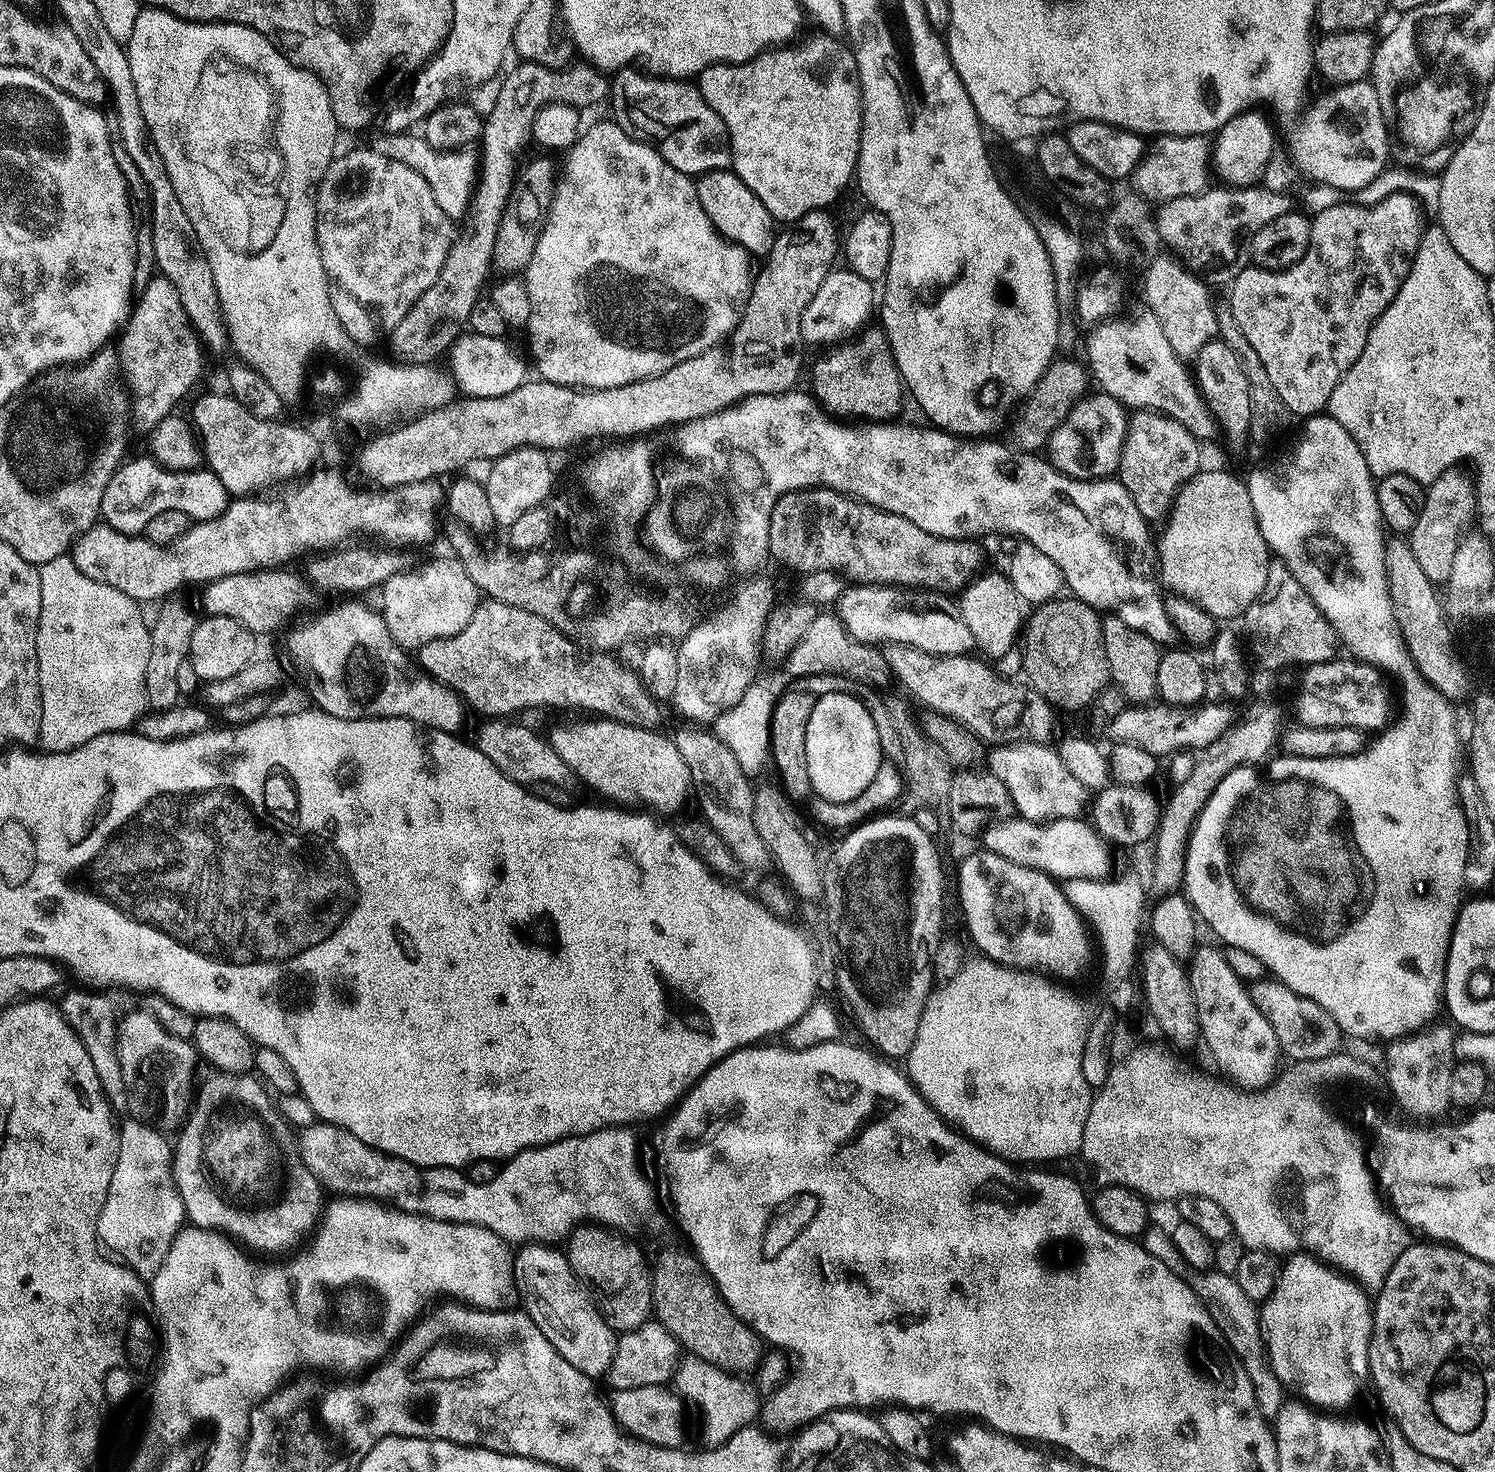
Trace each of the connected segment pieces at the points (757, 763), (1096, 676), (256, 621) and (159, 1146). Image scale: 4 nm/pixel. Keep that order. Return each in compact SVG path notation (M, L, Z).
M772 676L769 680L755 679L742 694L742 698L739 698L734 706L730 706L714 721L716 737L728 747L730 754L734 754L738 766L749 778L756 778L756 775L763 770L764 763L766 765L769 763L772 712L775 709L776 701L790 684L789 677L784 676Z
M1057 598L1049 600L1047 604L1039 605L1036 612L1027 617L1026 631L1022 636L1024 652L1023 675L1028 675L1027 683L1030 687L1048 700L1056 710L1065 708L1068 712L1079 713L1087 709L1098 698L1101 690L1109 687L1112 675L1110 666L1106 662L1106 646L1102 638L1102 616L1095 608L1086 602L1075 598Z
M277 568L239 572L211 581L203 589L203 592L205 591L203 611L209 616L234 618L257 636L274 632L290 621L312 600L311 585L302 576L300 578L288 570Z
M128 1120L125 1124L123 1121L119 1125L119 1130L118 1162L114 1162L114 1174L110 1177L110 1190L106 1194L106 1202L96 1223L96 1234L99 1243L113 1257L119 1258L139 1276L152 1278L159 1270L160 1263L166 1258L174 1238L186 1224L184 1203L172 1177L174 1148L170 1140L167 1140L158 1129L151 1128L140 1120Z

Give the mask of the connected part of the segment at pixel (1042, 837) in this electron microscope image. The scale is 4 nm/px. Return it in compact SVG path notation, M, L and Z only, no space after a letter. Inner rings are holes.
M1015 819L1000 820L988 830L986 828L982 834L982 837L984 836L983 847L1018 866L1044 872L1060 882L1078 878L1102 880L1111 873L1108 871L1112 868L1111 850L1113 849L1109 841L1105 840L1087 819L1047 822Z

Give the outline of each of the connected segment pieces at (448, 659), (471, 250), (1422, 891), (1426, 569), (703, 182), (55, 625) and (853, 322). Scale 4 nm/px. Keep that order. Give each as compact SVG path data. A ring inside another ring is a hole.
M487 598L481 599L480 603L477 604L476 609L474 610L472 617L468 622L466 622L466 626L462 626L460 630L453 636L448 636L444 640L439 641L438 648L440 648L440 669L436 670L434 672L434 675L436 679L441 680L444 684L447 684L449 688L452 689L453 692L459 694L465 705L469 709L477 708L478 711L481 712L482 715L484 715L484 718L508 718L511 717L511 712L520 712L523 710L523 708L581 708L582 711L584 711L584 714L595 714L597 717L600 718L607 718L609 720L619 720L621 724L633 724L636 728L650 728L653 730L659 729L661 727L660 725L660 708L661 705L653 699L651 695L649 695L648 691L646 690L644 683L640 681L639 675L635 671L632 672L628 668L623 668L622 665L619 664L618 661L615 660L615 655L612 654L592 654L596 656L588 656L585 658L585 660L579 660L578 657L576 657L576 648L574 645L571 644L570 641L567 640L566 637L564 637L565 633L561 631L561 629L558 629L554 627L553 624L550 622L546 622L546 618L538 618L538 614L530 614L530 610L522 610L518 606L510 606L506 602L498 602L497 600L489 600Z
M527 62L517 63L517 68L508 72L500 81L501 89L498 92L497 101L488 116L483 117L484 131L478 141L478 175L475 178L474 191L470 203L466 209L466 215L455 233L450 250L446 254L446 262L442 262L442 270L438 270L438 278L418 302L408 311L406 317L398 322L392 332L386 338L393 359L418 365L427 365L436 356L441 356L450 348L457 336L461 334L470 318L470 310L474 310L474 302L481 299L484 288L484 278L490 273L492 265L492 250L496 230L500 225L500 219L506 214L512 195L512 185L518 180L518 165L521 163L520 151L532 140L532 127L535 115L543 107L551 104L565 104L579 110L586 110L591 104L600 104L609 99L610 80L601 69L593 68L587 62L569 63L566 68L547 68Z
M1317 414L1309 416L1303 421L1304 437L1300 440L1300 445L1292 452L1288 464L1276 464L1273 468L1256 468L1249 476L1246 476L1248 485L1248 493L1250 494L1250 502L1254 506L1254 514L1258 526L1262 530L1262 538L1267 542L1269 549L1290 570L1290 574L1294 574L1294 578L1306 590L1306 594L1310 594L1310 598L1314 602L1314 606L1318 606L1318 610L1328 620L1329 629L1349 648L1351 655L1355 657L1359 663L1378 666L1381 673L1387 674L1389 677L1397 676L1400 679L1400 696L1404 699L1404 717L1395 724L1389 723L1387 727L1379 733L1380 736L1376 741L1369 743L1363 751L1360 751L1351 758L1341 758L1339 760L1297 760L1295 758L1283 758L1284 760L1275 760L1275 758L1267 761L1268 776L1259 776L1257 769L1252 766L1241 766L1235 768L1230 774L1226 774L1226 778L1222 778L1222 782L1214 790L1214 794L1210 794L1210 798L1206 802L1206 806L1200 811L1200 817L1196 820L1196 824L1192 827L1192 836L1188 839L1188 853L1186 854L1186 870L1184 871L1184 882L1182 885L1183 895L1188 897L1188 902L1192 909L1195 910L1197 917L1201 921L1208 923L1208 928L1221 940L1219 943L1224 946L1241 947L1248 950L1250 954L1254 954L1259 962L1262 962L1265 969L1275 979L1281 980L1286 986L1290 986L1290 990L1294 990L1298 994L1302 994L1302 998L1310 998L1314 1002L1318 1002L1318 1006L1322 1006L1322 1010L1326 1010L1326 1014L1330 1014L1330 1018L1334 1018L1334 1022L1338 1022L1341 1033L1345 1037L1357 1036L1360 1040L1384 1040L1383 1042L1391 1042L1399 1040L1403 1036L1411 1036L1413 1033L1419 1032L1429 1027L1437 1019L1436 1011L1441 1011L1442 1001L1444 998L1444 971L1446 970L1446 962L1448 961L1448 947L1452 941L1452 928L1456 924L1456 913L1462 907L1462 899L1460 900L1460 892L1465 891L1464 871L1466 870L1466 854L1468 853L1468 843L1470 842L1470 834L1468 833L1468 823L1466 822L1466 814L1460 805L1460 795L1456 789L1456 783L1459 782L1462 775L1462 736L1456 733L1456 716L1452 713L1452 708L1448 705L1449 697L1445 693L1440 692L1437 688L1432 687L1427 680L1421 676L1420 671L1416 668L1416 663L1408 657L1408 648L1404 644L1404 639L1400 633L1398 626L1398 618L1394 618L1394 606L1390 598L1390 590L1388 589L1388 567L1386 566L1386 558L1384 557L1384 545L1386 543L1385 529L1382 527L1380 519L1380 507L1378 506L1378 498L1376 497L1377 481L1374 479L1372 472L1366 466L1366 458L1362 454L1362 450L1358 450L1358 442L1354 442L1354 438L1350 438L1350 434L1346 434L1346 430L1342 430L1342 426L1338 426L1338 422L1334 417L1327 414Z
M1459 467L1449 468L1432 484L1427 485L1424 494L1424 509L1418 522L1412 527L1410 543L1414 550L1414 558L1418 558L1418 566L1422 566L1422 574L1426 574L1434 582L1446 582L1450 578L1450 570L1454 570L1454 554L1462 539L1464 523L1476 512L1476 486L1471 475L1459 472Z
M731 170L705 172L695 181L695 186L698 202L702 202L702 210L706 210L710 222L720 231L721 236L742 246L753 257L767 257L774 239L774 221L766 206L762 206L754 190L750 190L742 178L738 178Z
M65 554L58 558L50 558L50 562L39 565L40 589L42 590L42 608L38 618L38 630L36 631L36 653L38 654L38 682L40 683L40 738L39 747L46 752L69 752L86 742L90 738L98 738L107 732L122 732L129 729L145 713L149 707L146 698L146 665L150 659L150 646L152 645L152 634L149 621L144 621L140 613L141 605L131 600L122 590L114 590L114 586L106 586L102 582L94 582L94 578L86 578L82 574L71 555Z
M833 270L822 282L822 286L818 286L818 290L800 315L800 335L805 341L808 340L812 344L828 344L827 346L835 346L841 342L847 341L849 338L855 337L869 323L868 319L873 319L874 304L872 308L872 288L873 281L862 278L857 272L851 270Z

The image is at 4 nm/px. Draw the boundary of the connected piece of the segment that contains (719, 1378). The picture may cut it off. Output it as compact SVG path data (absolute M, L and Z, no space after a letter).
M688 1358L681 1363L674 1377L674 1388L689 1405L700 1407L704 1419L704 1440L708 1448L719 1448L738 1430L755 1425L760 1412L761 1393L747 1379L724 1372L710 1362Z

